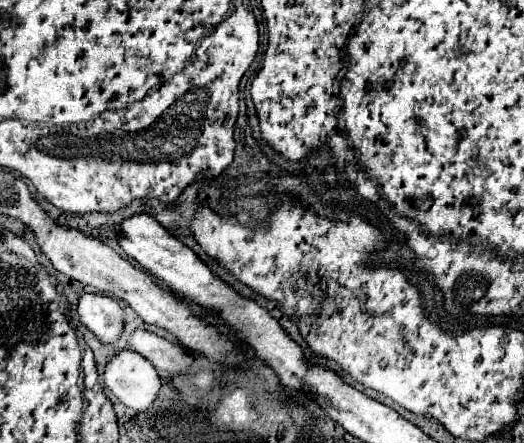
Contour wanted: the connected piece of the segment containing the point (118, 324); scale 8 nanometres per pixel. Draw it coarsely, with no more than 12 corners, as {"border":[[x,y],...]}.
{"border":[[81,292],[79,322],[115,342],[123,310],[109,296]]}

